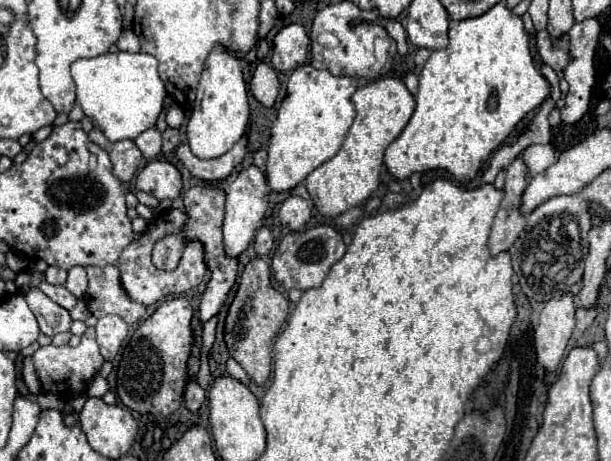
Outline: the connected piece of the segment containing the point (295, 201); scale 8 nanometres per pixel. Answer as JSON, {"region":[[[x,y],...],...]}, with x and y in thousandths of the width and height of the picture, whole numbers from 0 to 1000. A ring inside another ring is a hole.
{"region":[[[473,425],[457,451],[457,477],[473,499],[498,499],[509,473],[509,440],[493,425]]]}

